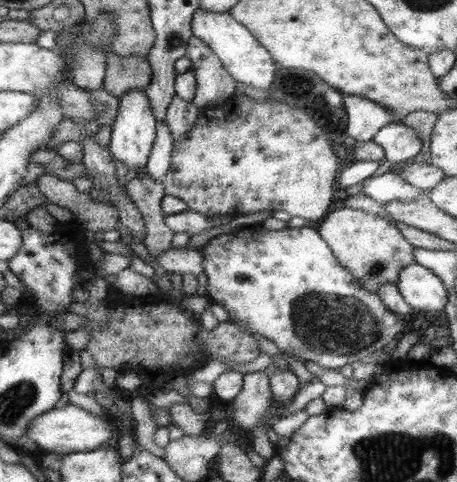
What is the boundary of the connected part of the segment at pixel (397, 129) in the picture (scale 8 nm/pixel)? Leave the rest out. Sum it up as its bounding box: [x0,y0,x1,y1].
[365,122,422,180]

